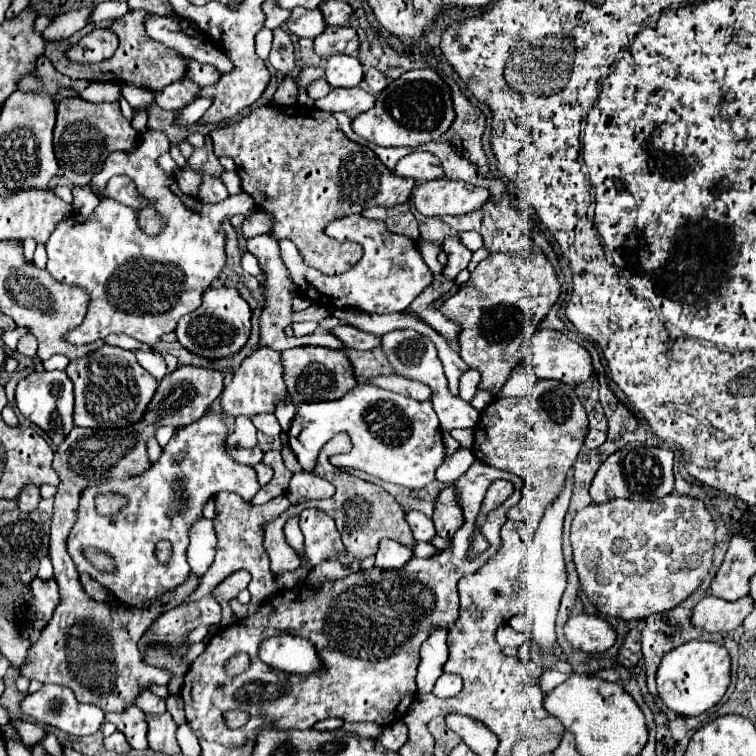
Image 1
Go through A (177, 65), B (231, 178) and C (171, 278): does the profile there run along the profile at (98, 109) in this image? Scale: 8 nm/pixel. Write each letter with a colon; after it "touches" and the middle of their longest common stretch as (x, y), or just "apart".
A: apart
B: apart
C: touches (111, 154)

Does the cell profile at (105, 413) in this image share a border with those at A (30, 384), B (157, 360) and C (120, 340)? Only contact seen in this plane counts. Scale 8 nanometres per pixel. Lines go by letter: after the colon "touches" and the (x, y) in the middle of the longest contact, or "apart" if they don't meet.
A: touches (73, 395)
B: touches (145, 368)
C: touches (120, 347)

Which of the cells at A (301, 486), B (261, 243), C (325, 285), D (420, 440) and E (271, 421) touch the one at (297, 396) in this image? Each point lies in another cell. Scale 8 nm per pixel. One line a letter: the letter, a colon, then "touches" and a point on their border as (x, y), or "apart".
A: apart
B: touches (311, 345)
C: apart
D: touches (327, 400)
E: apart

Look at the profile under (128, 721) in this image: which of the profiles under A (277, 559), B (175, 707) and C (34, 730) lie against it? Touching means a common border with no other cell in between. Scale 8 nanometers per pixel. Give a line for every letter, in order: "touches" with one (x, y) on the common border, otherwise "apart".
A: apart
B: apart
C: apart

